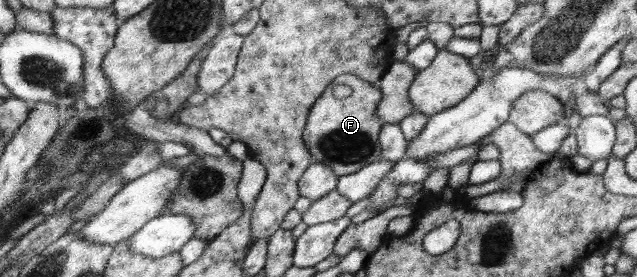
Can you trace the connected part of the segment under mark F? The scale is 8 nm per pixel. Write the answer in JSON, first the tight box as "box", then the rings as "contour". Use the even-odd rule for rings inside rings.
{"box":[302,74,382,177],"contour":[[[342,74],[333,78],[309,109],[302,133],[302,140],[312,159],[330,167],[337,177],[351,175],[382,159],[379,145],[382,121],[377,115],[380,100],[382,91],[355,75]],[[335,85],[348,85],[352,88],[352,94],[337,99],[332,94]]]}

